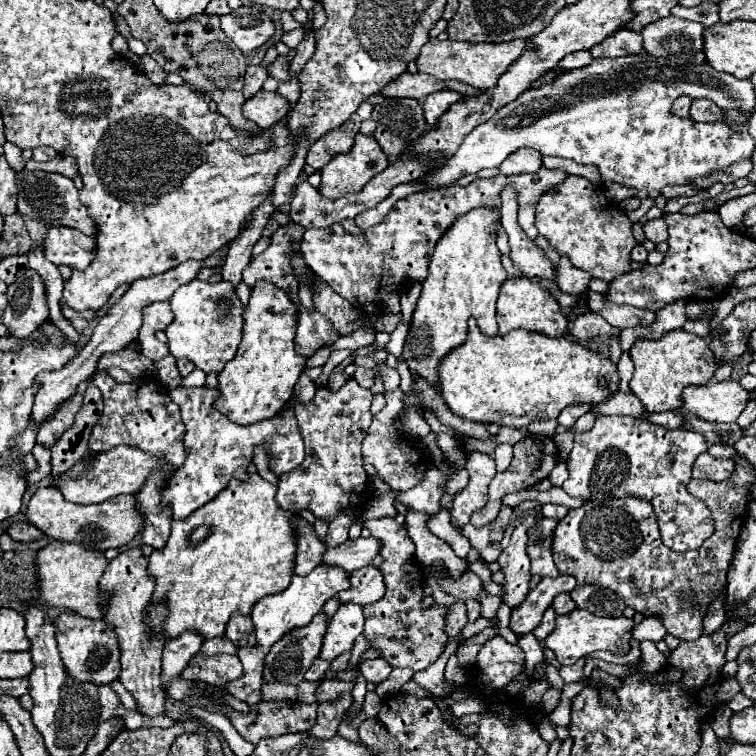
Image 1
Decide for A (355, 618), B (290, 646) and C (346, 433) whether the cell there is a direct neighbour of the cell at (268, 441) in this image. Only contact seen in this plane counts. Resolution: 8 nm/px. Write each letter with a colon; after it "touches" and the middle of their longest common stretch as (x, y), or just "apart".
A: apart
B: apart
C: touches (302, 440)

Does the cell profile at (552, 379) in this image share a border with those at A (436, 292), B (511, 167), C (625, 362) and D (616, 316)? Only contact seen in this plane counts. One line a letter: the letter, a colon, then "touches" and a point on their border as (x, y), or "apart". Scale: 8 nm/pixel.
A: touches (462, 345)
B: apart
C: touches (619, 376)
D: apart

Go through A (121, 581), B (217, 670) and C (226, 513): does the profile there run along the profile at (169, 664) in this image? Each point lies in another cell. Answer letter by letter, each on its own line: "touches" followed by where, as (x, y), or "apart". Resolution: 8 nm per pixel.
A: touches (161, 663)
B: touches (188, 662)
C: touches (189, 630)

